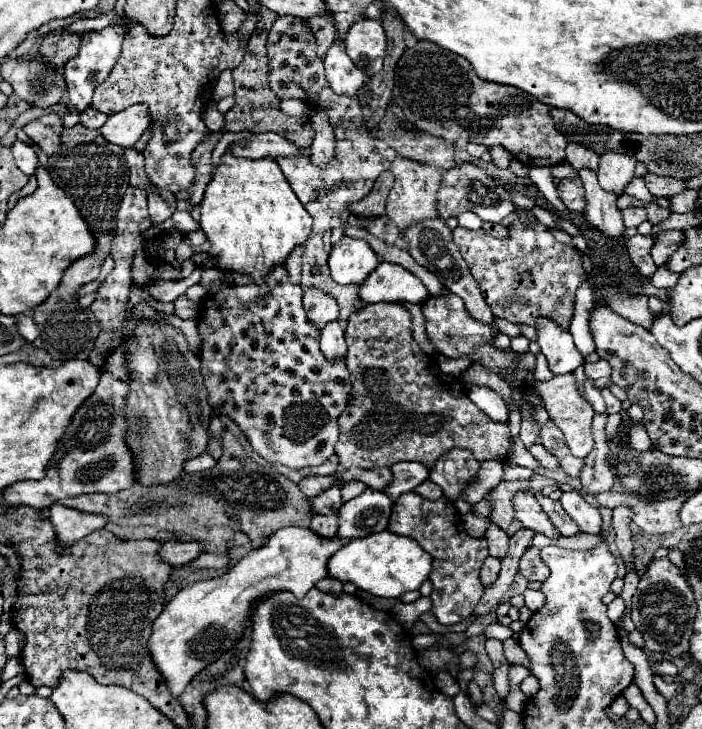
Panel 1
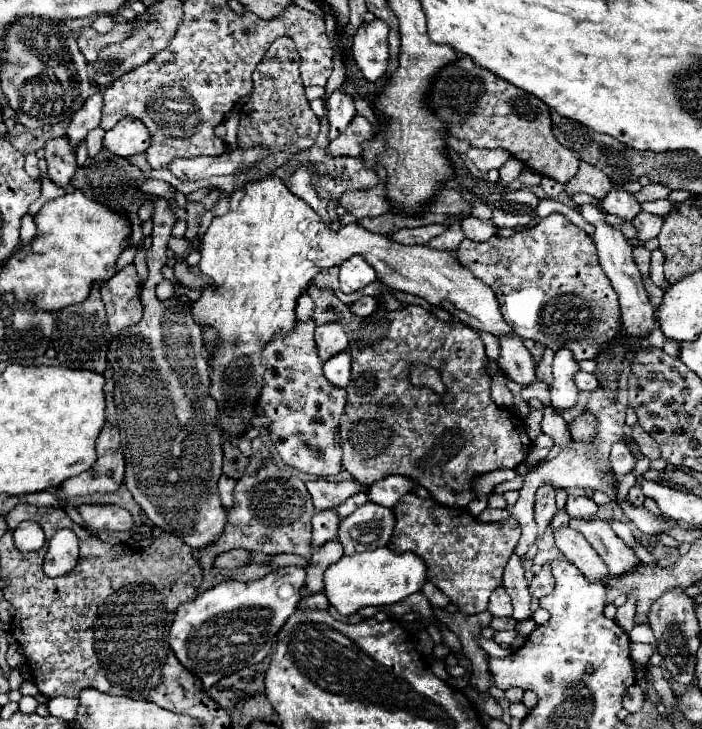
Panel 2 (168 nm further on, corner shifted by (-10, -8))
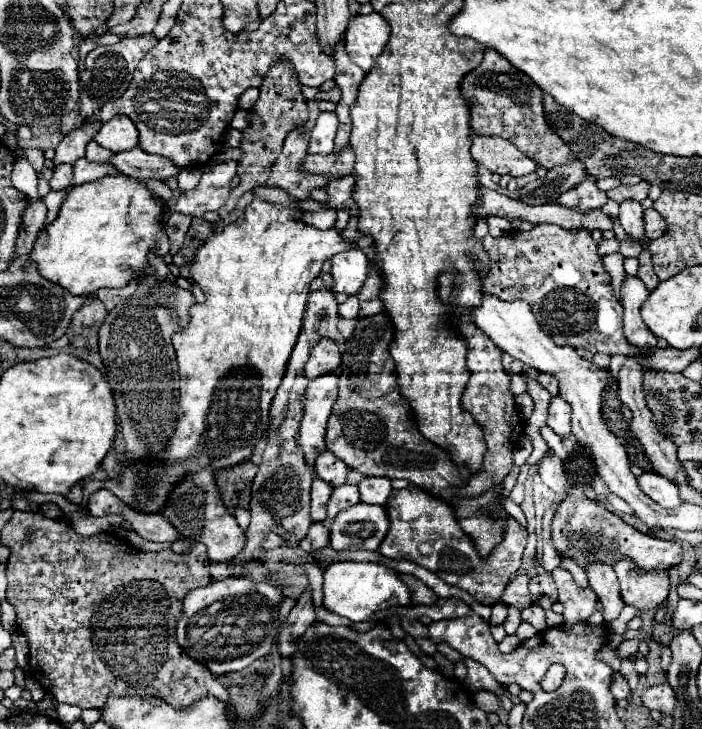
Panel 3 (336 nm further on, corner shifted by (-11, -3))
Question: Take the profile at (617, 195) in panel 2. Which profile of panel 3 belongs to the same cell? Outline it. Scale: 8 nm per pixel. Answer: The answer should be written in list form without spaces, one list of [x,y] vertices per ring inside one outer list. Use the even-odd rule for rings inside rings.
[[[624,201],[620,205],[620,225],[624,227],[626,235],[636,243],[644,243],[644,219],[642,219],[642,205],[636,201]]]

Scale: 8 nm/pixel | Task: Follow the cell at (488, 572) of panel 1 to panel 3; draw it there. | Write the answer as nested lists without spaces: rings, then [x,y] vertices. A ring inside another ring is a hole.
[[[508,607],[508,617],[506,617],[506,621],[504,621],[504,629],[506,629],[506,633],[508,633],[508,635],[514,635],[520,623],[522,623],[520,611],[514,609],[514,607]]]

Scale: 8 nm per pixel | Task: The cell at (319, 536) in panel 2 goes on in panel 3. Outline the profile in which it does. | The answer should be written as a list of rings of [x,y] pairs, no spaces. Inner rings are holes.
[[[312,523],[308,535],[298,543],[298,547],[304,551],[318,551],[328,545],[328,539],[330,539],[328,527],[324,523]]]

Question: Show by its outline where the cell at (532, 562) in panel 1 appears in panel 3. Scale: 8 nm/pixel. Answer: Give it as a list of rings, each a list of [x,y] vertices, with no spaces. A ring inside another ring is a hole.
[[[542,573],[530,579],[530,593],[536,605],[540,605],[542,609],[550,609],[556,599],[558,599],[558,591],[556,591],[556,583],[552,579],[550,573]]]

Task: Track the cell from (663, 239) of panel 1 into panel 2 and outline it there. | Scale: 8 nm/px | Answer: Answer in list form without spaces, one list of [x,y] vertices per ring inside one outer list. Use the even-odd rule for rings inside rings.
[[[659,248],[651,252],[651,280],[653,280],[655,286],[659,286],[659,288],[663,288],[663,290],[667,290],[667,288],[671,286],[671,284],[667,282],[665,274],[663,274],[663,254],[661,254]]]

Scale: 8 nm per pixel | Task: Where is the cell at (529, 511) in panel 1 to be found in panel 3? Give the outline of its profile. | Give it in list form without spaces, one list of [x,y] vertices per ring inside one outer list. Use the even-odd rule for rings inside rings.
[[[590,565],[586,567],[586,573],[588,573],[590,587],[594,589],[598,601],[602,603],[604,621],[608,623],[614,621],[624,607],[614,569],[610,565]]]

